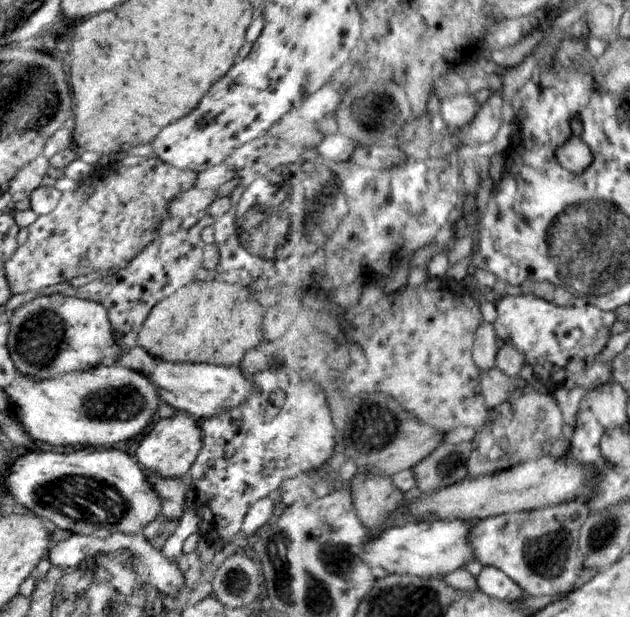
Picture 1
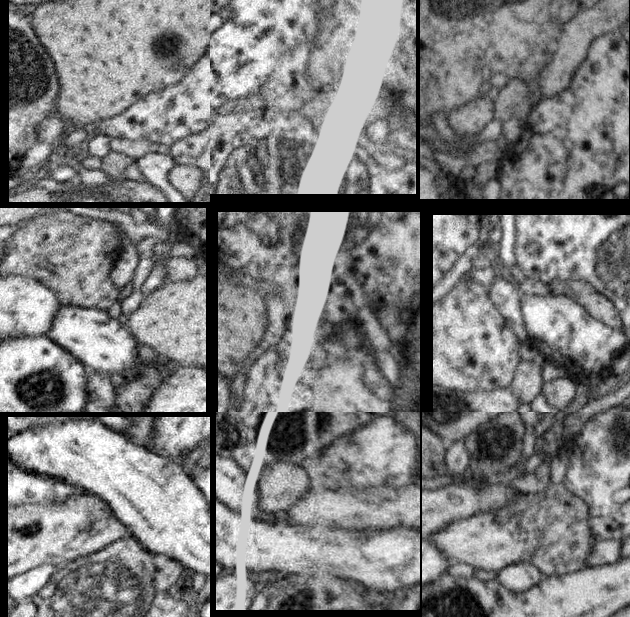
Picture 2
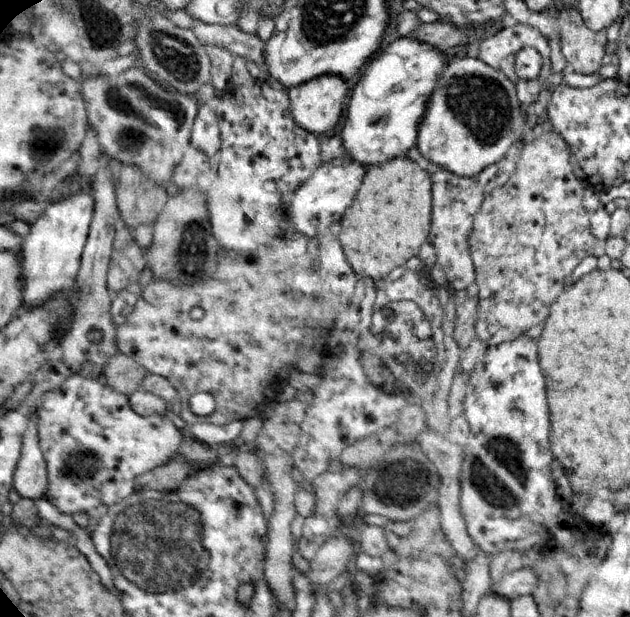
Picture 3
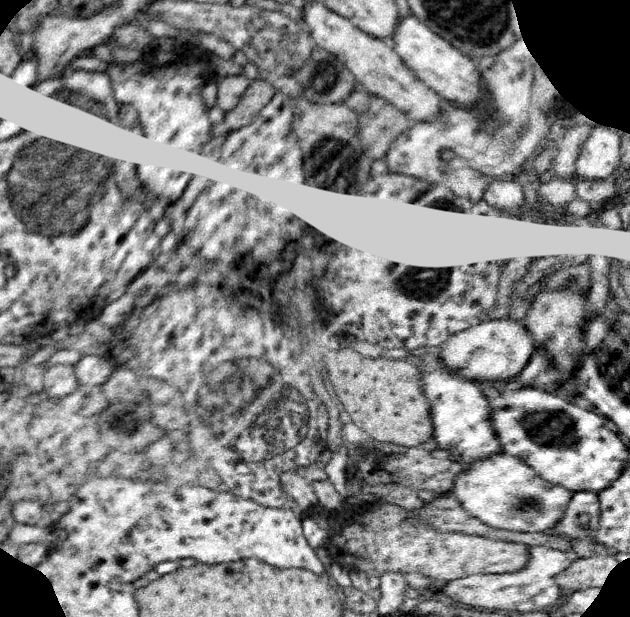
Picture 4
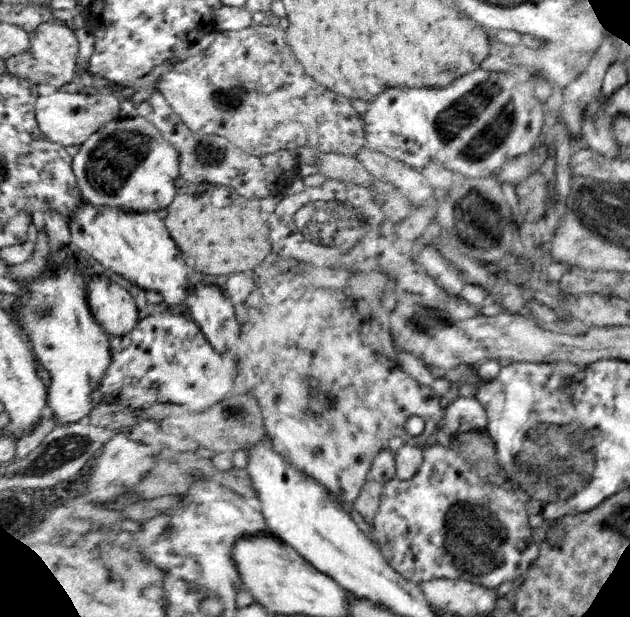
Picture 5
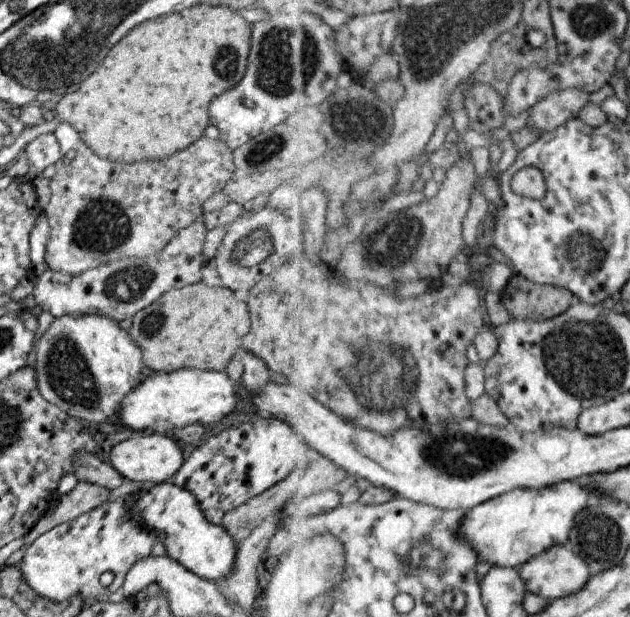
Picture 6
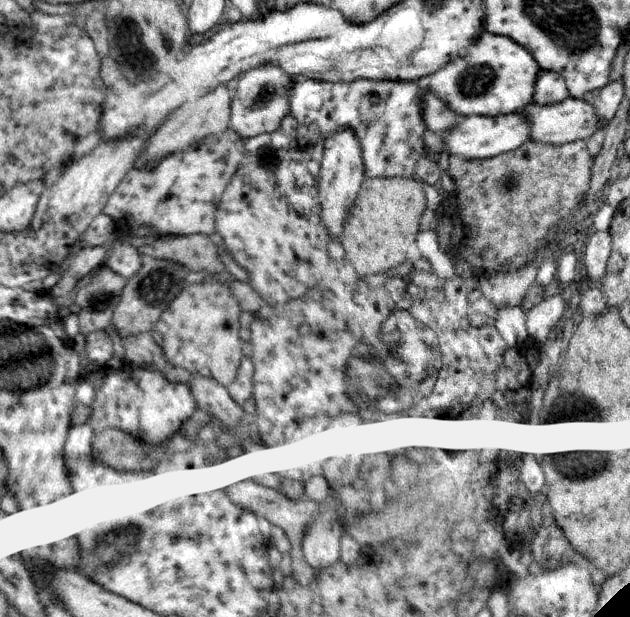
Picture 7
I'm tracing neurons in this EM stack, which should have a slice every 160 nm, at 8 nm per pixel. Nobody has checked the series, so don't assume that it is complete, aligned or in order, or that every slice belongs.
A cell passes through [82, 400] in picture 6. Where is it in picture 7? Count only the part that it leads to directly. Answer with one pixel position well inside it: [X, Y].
[568, 120]

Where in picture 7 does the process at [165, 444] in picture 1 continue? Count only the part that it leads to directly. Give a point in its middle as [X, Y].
[341, 172]

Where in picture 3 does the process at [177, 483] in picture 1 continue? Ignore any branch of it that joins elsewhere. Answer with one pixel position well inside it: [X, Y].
[229, 37]

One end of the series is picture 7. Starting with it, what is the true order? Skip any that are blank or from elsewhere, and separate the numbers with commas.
7, 2, 4, 1, 3, 5, 6

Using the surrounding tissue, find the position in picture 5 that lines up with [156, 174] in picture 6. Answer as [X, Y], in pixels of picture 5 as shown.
[306, 100]

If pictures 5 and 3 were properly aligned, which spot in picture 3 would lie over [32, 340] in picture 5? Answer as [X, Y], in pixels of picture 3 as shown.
[300, 10]

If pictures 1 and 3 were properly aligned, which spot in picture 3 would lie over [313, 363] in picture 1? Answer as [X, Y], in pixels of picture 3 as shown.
[287, 278]

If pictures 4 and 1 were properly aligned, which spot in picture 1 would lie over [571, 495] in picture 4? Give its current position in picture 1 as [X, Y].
[15, 359]

